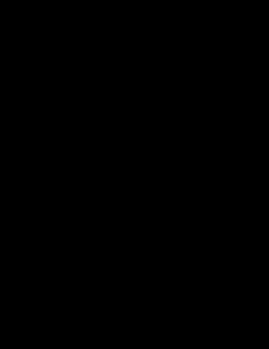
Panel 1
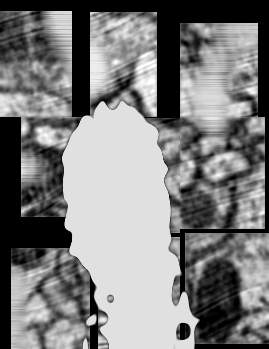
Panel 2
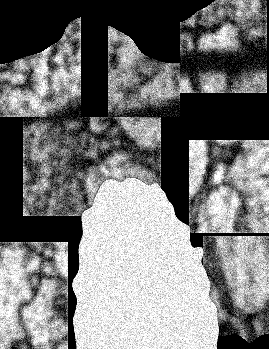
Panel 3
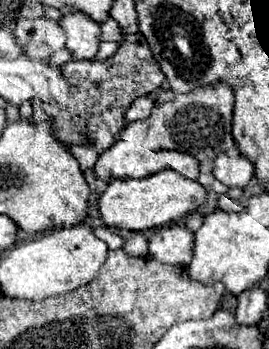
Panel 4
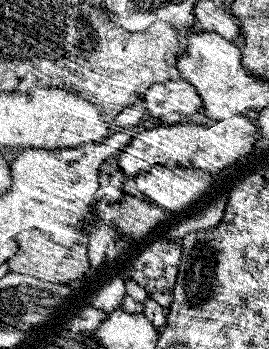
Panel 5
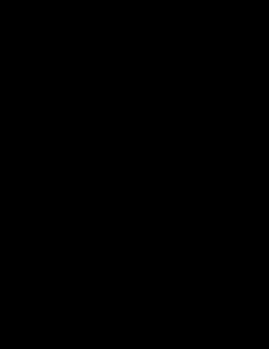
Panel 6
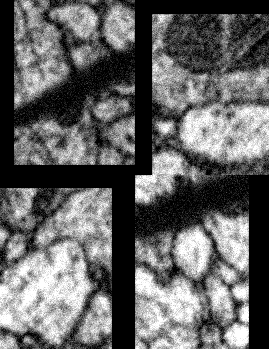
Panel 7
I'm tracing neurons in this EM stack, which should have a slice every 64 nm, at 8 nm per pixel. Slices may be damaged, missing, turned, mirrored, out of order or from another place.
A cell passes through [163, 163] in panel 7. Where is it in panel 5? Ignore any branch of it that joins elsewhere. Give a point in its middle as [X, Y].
[208, 141]

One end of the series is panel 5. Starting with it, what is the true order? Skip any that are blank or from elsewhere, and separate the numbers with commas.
5, 4, 3, 2, 7

